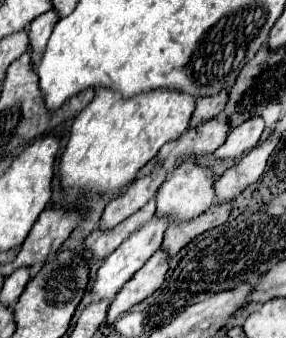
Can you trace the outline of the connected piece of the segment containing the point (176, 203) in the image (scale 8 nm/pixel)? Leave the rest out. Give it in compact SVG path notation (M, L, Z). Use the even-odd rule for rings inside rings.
M196 157L184 159L176 167L176 171L162 183L162 187L158 191L158 197L156 197L158 199L156 213L172 213L174 215L174 223L188 221L188 219L196 217L196 213L204 213L216 199L214 183L216 183L216 175L212 173L210 167L200 165L196 161Z

